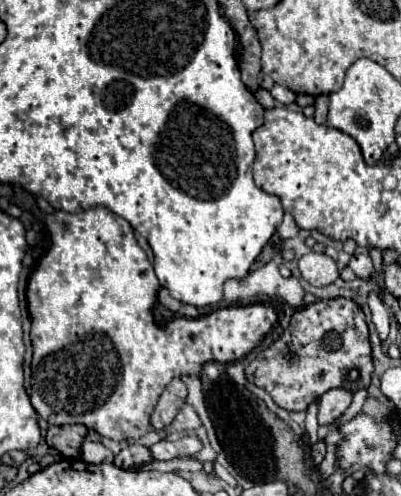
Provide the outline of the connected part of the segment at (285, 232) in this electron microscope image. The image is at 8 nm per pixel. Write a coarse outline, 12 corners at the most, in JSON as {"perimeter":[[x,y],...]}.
{"perimeter":[[285,214],[279,232],[281,238],[299,234],[291,214]]}

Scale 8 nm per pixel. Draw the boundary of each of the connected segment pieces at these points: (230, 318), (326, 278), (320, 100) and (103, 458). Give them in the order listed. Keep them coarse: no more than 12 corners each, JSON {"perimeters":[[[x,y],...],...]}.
{"perimeters":[[[49,214],[31,404],[141,438],[163,388],[237,362],[271,304],[159,328],[133,228]],[[319,252],[299,258],[299,272],[311,286],[339,278],[333,258]],[[327,96],[315,98],[315,122],[325,124]],[[85,440],[81,458],[89,464],[113,462],[113,454],[99,442]]]}

